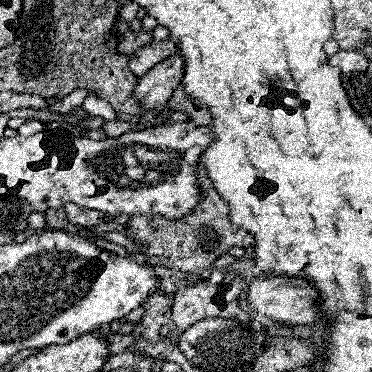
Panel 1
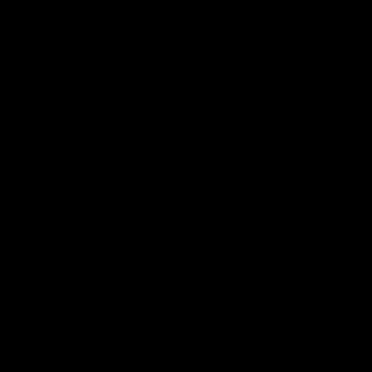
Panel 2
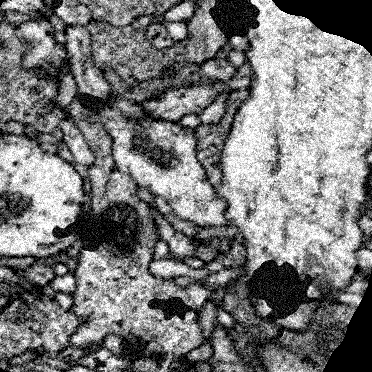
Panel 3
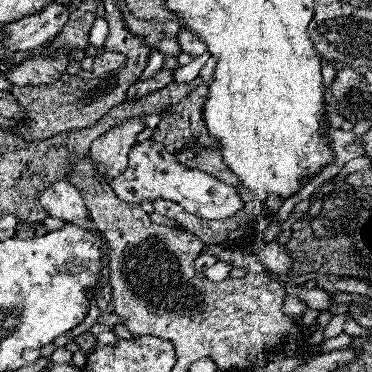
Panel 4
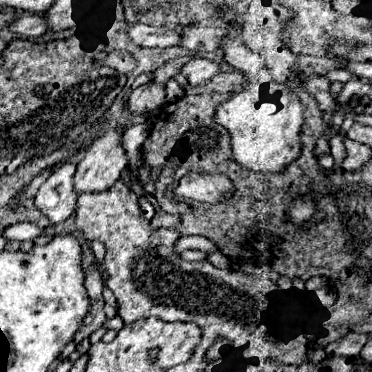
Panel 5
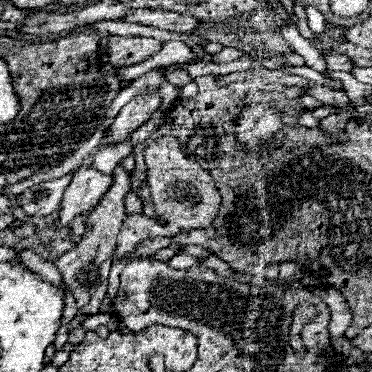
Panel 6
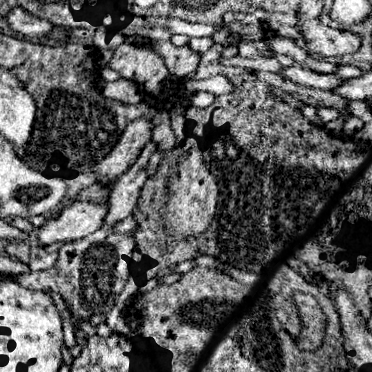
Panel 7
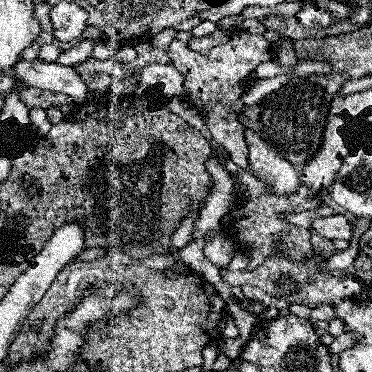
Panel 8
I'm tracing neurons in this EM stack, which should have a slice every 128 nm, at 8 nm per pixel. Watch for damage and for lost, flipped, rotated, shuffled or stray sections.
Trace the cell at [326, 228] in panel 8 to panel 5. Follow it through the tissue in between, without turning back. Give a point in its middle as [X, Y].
[102, 165]

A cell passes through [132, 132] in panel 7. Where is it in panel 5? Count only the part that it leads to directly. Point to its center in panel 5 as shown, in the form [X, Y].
[149, 96]

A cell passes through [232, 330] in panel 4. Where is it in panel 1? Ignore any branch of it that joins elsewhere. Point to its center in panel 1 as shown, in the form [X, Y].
[196, 303]

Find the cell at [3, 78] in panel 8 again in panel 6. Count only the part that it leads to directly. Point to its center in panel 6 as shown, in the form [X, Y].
[367, 36]

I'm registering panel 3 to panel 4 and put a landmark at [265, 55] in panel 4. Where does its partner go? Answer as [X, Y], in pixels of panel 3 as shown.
[314, 117]

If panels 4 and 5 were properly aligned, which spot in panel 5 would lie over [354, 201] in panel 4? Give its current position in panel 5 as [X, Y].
[369, 208]

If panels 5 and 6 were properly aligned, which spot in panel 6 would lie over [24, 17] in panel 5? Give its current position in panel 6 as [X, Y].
[11, 21]

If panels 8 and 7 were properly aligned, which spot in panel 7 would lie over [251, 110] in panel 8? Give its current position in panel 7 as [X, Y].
[127, 122]

